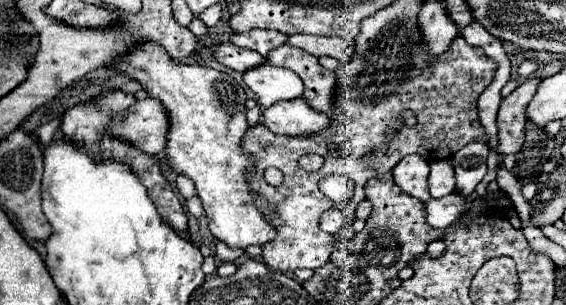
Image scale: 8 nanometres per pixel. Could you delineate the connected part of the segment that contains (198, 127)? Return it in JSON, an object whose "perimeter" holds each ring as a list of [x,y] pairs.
{"perimeter":[[[153,42],[133,48],[133,52],[117,62],[115,68],[139,80],[149,96],[161,100],[169,110],[169,164],[177,174],[185,174],[195,182],[211,234],[229,248],[271,242],[277,232],[255,206],[255,192],[247,182],[247,174],[253,168],[253,156],[245,154],[241,148],[243,136],[249,130],[245,90],[227,72],[199,64],[187,66],[171,62],[165,50]]]}

